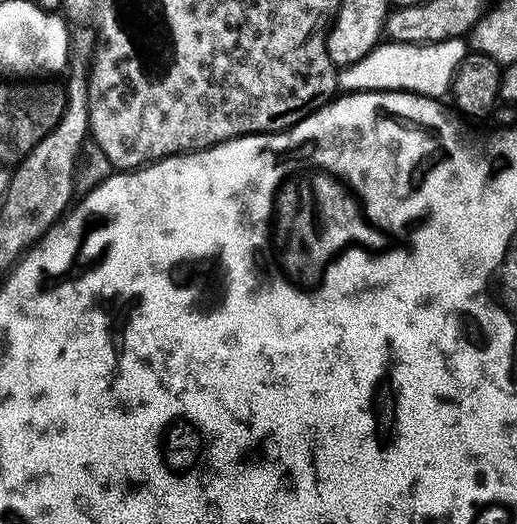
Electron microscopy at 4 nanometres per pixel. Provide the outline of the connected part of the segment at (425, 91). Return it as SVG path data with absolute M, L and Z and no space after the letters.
M462 40L445 44L390 44L386 50L390 58L371 56L345 67L339 73L339 87L345 93L414 93L439 101L440 94L451 93L454 75L467 53L467 43Z

